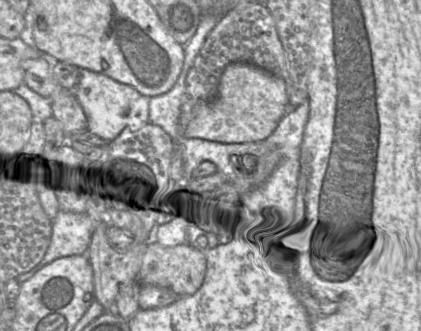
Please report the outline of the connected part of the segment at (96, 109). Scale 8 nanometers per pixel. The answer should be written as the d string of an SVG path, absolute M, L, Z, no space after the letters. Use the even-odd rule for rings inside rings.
M79 69L80 80L73 93L81 105L88 122L88 131L112 142L125 130L138 130L149 122L150 98L135 88L110 77L87 69Z

